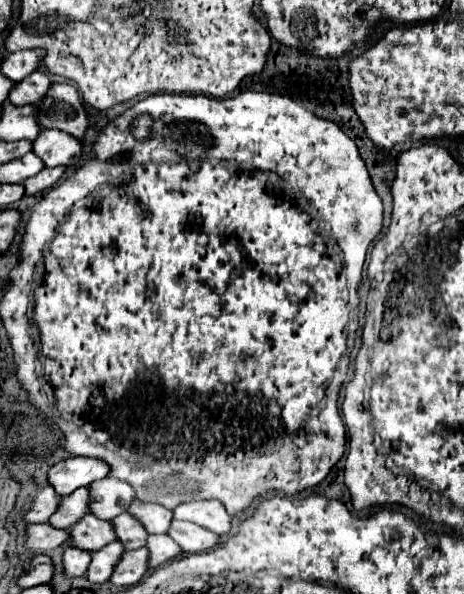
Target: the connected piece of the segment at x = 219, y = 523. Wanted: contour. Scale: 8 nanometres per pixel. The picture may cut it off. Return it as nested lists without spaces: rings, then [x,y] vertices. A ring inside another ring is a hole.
[[[219,500],[207,502],[185,502],[173,510],[175,520],[189,520],[199,526],[205,526],[217,534],[229,534],[233,516],[225,510]]]

